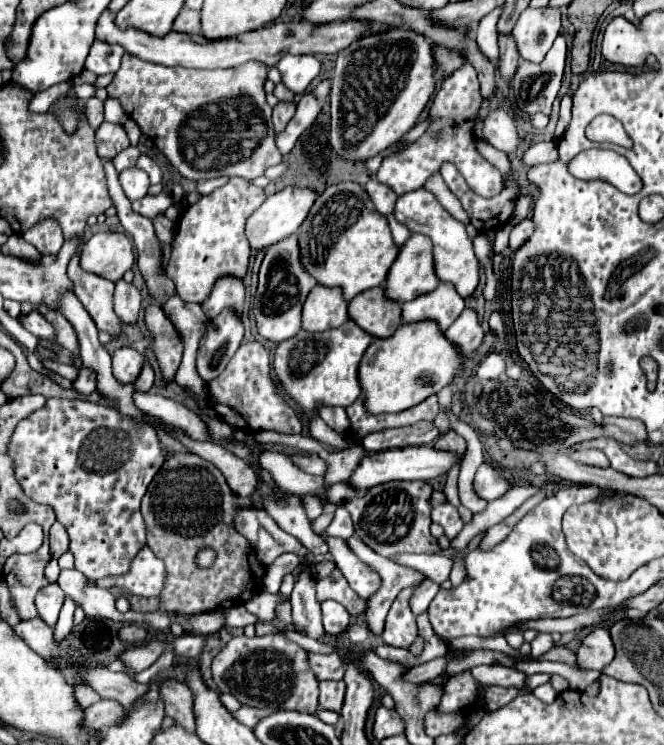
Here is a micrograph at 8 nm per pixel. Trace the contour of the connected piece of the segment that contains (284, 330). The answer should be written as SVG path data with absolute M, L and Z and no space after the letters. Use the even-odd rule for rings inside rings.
M291 235L275 245L271 245L265 253L265 259L261 263L259 271L259 287L253 299L253 313L257 321L257 331L263 339L281 343L301 329L301 307L309 295L309 291L315 287L315 279L307 275L299 261L299 247L297 247L297 235ZM273 305L279 305L279 311L273 311Z

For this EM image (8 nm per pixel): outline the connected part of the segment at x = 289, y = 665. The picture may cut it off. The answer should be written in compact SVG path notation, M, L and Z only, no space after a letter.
M283 633L233 637L213 659L213 681L221 693L233 695L241 705L295 709L311 715L319 711L319 679L315 679L315 673L307 667L307 651Z

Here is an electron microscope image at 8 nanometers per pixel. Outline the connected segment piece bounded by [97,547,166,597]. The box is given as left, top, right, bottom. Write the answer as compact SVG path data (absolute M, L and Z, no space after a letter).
M143 547L137 553L137 559L131 565L131 571L119 577L103 577L97 581L103 589L121 589L125 587L127 593L139 595L139 597L157 597L160 595L164 579L165 564L149 547Z

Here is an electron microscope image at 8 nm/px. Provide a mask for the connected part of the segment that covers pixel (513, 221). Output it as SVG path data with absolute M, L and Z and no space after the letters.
M521 195L515 201L515 209L513 209L513 215L507 221L507 225L517 225L519 221L523 221L529 215L529 207L531 207L531 195Z

